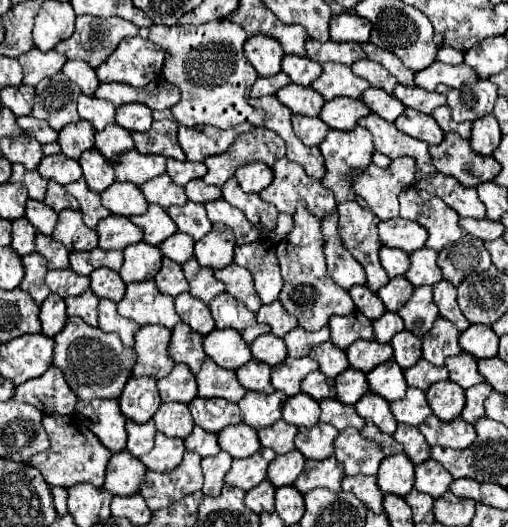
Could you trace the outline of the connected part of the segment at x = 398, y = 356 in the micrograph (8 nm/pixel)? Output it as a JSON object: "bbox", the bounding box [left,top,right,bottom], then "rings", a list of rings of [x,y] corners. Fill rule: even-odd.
{"bbox":[391,331,421,369],"rings":[[[401,331],[391,339],[395,349],[395,361],[401,369],[413,367],[421,359],[421,339],[409,331]]]}

